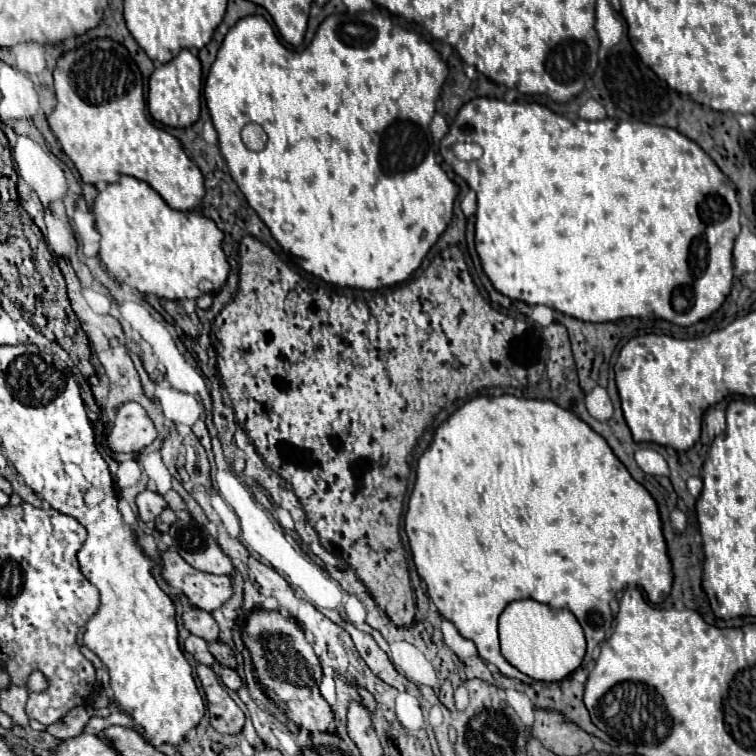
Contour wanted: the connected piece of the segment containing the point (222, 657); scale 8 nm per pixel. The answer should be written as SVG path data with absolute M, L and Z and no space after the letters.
M211 641L207 647L209 647L209 651L211 651L211 655L215 657L217 663L221 663L221 665L225 665L225 667L235 667L235 657L233 657L233 653L229 651L229 647L225 647L225 645L219 643L219 641Z

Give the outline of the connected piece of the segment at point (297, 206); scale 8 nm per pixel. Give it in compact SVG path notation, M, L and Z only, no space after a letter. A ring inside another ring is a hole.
M367 11L361 15L349 15L349 13L331 15L319 25L315 39L303 51L285 49L275 37L273 27L263 17L255 15L237 21L235 27L231 27L231 31L227 33L217 53L217 59L207 75L203 95L211 121L219 135L221 155L227 161L231 177L235 179L237 187L243 191L247 203L255 209L259 219L263 219L263 223L269 227L273 239L283 247L283 251L291 253L303 271L315 275L317 279L323 279L325 283L331 283L335 287L375 291L407 281L419 269L425 255L437 243L439 235L445 231L453 215L453 201L459 189L437 163L433 151L433 139L429 133L429 121L435 115L435 103L445 77L447 77L447 65L441 61L439 53L427 41L421 41L417 33L393 25L389 15L385 13ZM247 123L259 123L265 129L269 139L263 151L249 151L243 145L241 129Z

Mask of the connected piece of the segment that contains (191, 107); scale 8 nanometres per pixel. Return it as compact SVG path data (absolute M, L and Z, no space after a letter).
M183 49L175 59L165 65L159 65L153 75L149 77L149 93L147 93L147 107L155 121L185 129L191 127L199 119L201 111L201 63L193 51Z

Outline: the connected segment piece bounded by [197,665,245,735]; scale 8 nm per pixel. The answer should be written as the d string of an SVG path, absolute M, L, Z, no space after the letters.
M197 665L197 677L207 697L207 709L209 709L209 719L213 729L219 731L221 735L241 733L245 715L237 707L237 703L227 695L227 691L223 691L225 687L219 683L213 669L205 665Z

